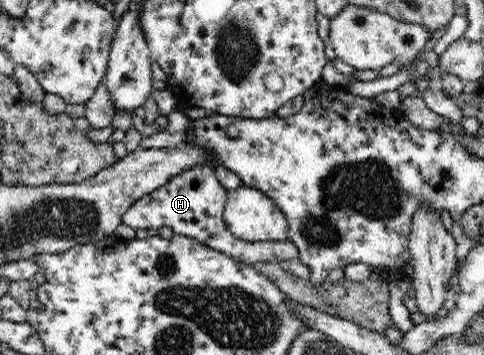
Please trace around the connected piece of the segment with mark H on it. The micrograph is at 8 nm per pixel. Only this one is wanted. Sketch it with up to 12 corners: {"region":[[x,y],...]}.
{"region":[[188,168],[121,222],[168,226],[247,265],[299,258],[290,240],[248,242],[223,221],[214,168]]}

